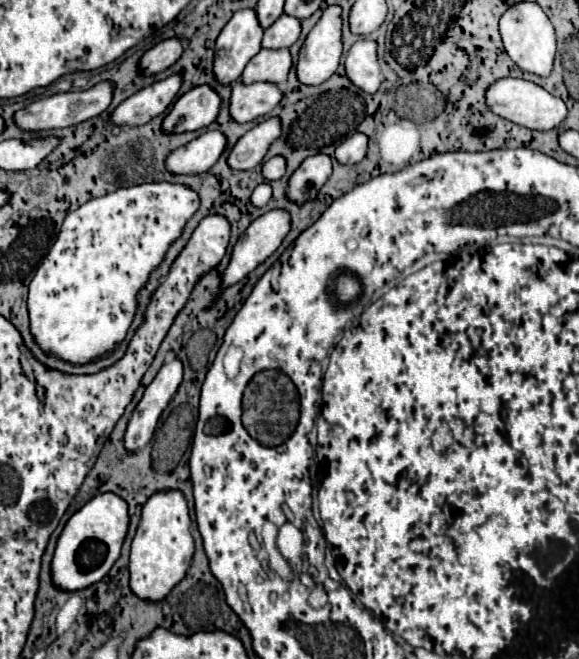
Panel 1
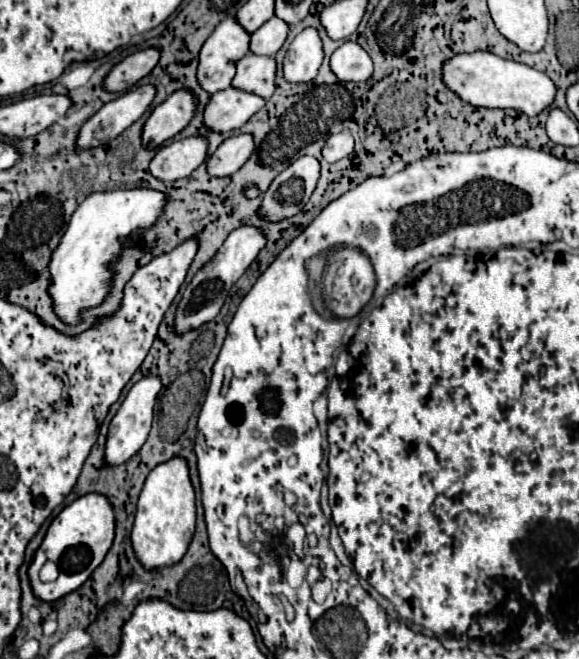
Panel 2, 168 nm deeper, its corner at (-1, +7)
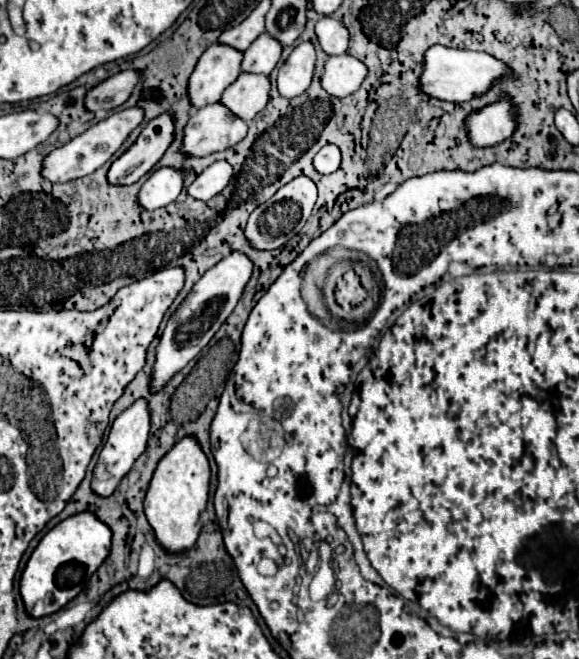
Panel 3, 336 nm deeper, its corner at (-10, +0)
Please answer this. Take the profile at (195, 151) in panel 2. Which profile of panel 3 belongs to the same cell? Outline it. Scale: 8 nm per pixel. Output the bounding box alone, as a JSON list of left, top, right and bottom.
[139,168,187,210]

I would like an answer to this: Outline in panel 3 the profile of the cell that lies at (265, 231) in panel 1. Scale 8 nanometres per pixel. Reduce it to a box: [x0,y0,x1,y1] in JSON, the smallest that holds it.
[151,250,255,390]

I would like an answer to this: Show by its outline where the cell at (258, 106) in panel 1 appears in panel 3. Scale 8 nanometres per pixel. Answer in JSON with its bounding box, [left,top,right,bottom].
[183,104,247,156]

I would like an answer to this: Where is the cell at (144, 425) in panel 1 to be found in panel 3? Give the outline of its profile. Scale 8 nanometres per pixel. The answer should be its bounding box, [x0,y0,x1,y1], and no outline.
[91,398,151,496]

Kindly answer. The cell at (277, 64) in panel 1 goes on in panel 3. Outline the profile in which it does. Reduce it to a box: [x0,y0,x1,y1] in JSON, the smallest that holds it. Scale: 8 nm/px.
[221,72,271,122]

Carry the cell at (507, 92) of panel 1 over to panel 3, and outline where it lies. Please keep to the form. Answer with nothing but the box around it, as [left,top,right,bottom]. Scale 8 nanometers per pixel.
[421,46,515,102]

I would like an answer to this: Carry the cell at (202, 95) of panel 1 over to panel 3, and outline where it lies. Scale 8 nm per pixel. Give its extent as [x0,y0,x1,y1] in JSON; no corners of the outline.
[109,112,175,184]

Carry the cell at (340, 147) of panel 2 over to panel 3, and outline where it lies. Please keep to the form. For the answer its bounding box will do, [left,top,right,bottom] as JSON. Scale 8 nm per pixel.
[313,144,341,174]

